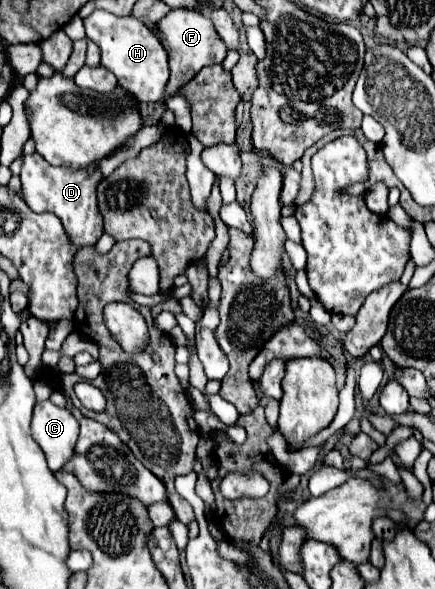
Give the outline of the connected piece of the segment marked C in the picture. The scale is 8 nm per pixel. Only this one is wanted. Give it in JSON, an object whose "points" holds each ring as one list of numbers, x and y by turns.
{"points":[[50,400,36,402,32,414,32,438,46,454,50,470,60,470,72,456,78,438,78,422,66,410,54,406]]}

